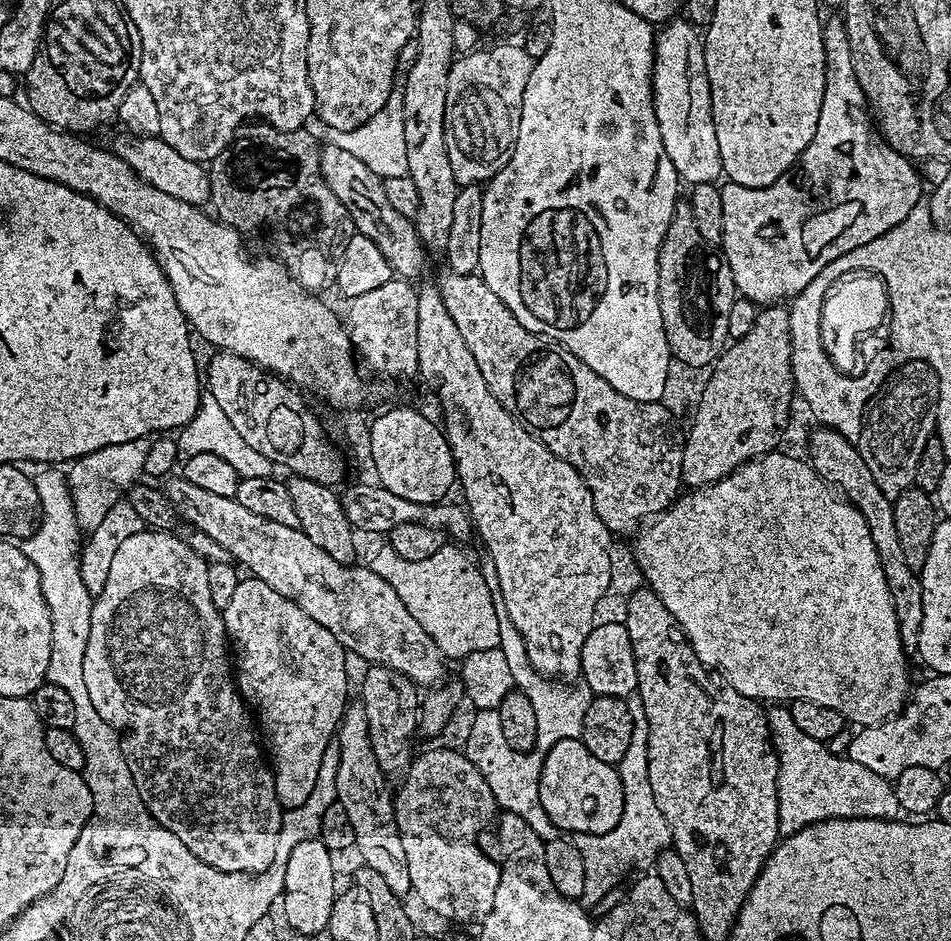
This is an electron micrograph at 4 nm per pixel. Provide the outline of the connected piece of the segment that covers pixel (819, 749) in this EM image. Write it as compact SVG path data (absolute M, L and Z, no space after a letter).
M772 706L766 715L772 746L780 759L778 802L780 831L784 836L792 836L798 830L823 820L901 819L898 794L889 777L874 774L874 770L866 770L866 766L858 766L858 762L847 756L830 754L827 744L809 738L794 723L791 707Z

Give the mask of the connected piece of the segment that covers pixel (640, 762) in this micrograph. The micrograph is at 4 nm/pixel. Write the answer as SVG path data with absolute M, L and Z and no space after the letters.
M639 694L627 697L630 718L634 722L634 734L630 734L630 747L618 766L624 802L622 818L614 830L601 836L575 833L574 843L578 854L582 854L582 862L586 865L586 887L582 890L580 903L586 910L595 909L606 894L617 891L620 883L631 874L635 868L651 865L666 851L672 843L670 826L666 818L662 818L662 810L658 810L658 802L654 802L654 790L650 788L650 770L648 769L648 719L642 706Z

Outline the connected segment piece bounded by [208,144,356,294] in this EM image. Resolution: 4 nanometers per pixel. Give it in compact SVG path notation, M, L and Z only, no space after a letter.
M248 144L246 148L230 148L230 151L238 154L240 160L228 160L228 152L222 151L208 166L211 190L209 203L215 219L241 234L249 234L255 228L264 228L269 224L272 236L276 239L275 255L290 275L307 292L320 294L323 288L331 289L338 278L338 266L342 266L342 254L346 254L346 242L350 242L356 227L346 206L336 197L334 190L326 186L322 170L314 166L302 170L302 160L290 156L290 150L282 150L276 144Z

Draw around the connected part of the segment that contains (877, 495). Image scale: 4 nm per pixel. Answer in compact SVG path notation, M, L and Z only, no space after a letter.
M816 426L808 436L807 459L812 468L824 481L835 486L860 513L866 518L866 526L870 526L870 538L874 538L874 550L878 550L878 558L882 562L882 574L886 574L886 586L890 586L890 598L894 602L894 614L898 618L898 634L902 638L904 651L912 654L918 646L918 634L922 634L922 586L920 577L910 566L906 566L906 558L902 555L902 545L898 543L898 530L894 527L893 501L878 490L878 482L874 482L874 474L870 474L870 466L866 466L866 458L862 458L859 447L846 439L841 432L832 428Z

